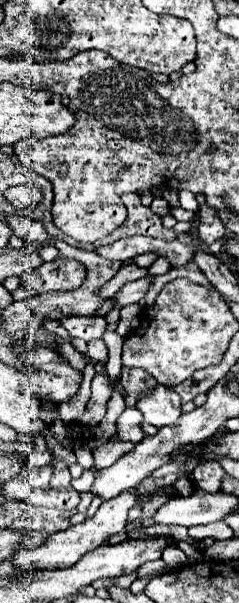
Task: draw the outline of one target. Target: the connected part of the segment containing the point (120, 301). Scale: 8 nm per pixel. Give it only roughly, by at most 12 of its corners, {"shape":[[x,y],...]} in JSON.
{"shape":[[149,278],[125,284],[93,316],[105,318],[113,308],[137,304],[149,288]]}

